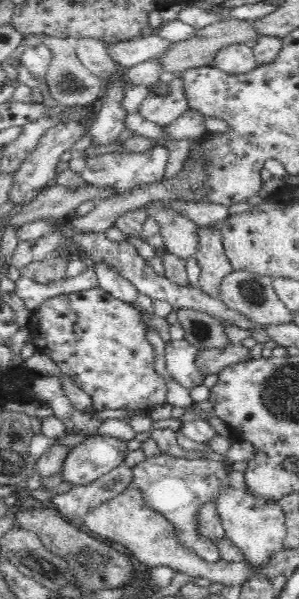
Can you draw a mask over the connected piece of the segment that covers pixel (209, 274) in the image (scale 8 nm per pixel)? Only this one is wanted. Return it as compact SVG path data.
M198 224L196 228L198 245L194 256L197 259L198 265L201 267L198 287L212 298L217 297L220 280L233 270L230 259L228 259L224 251L222 230L220 229L220 227L214 227L214 229L212 229L208 224Z

